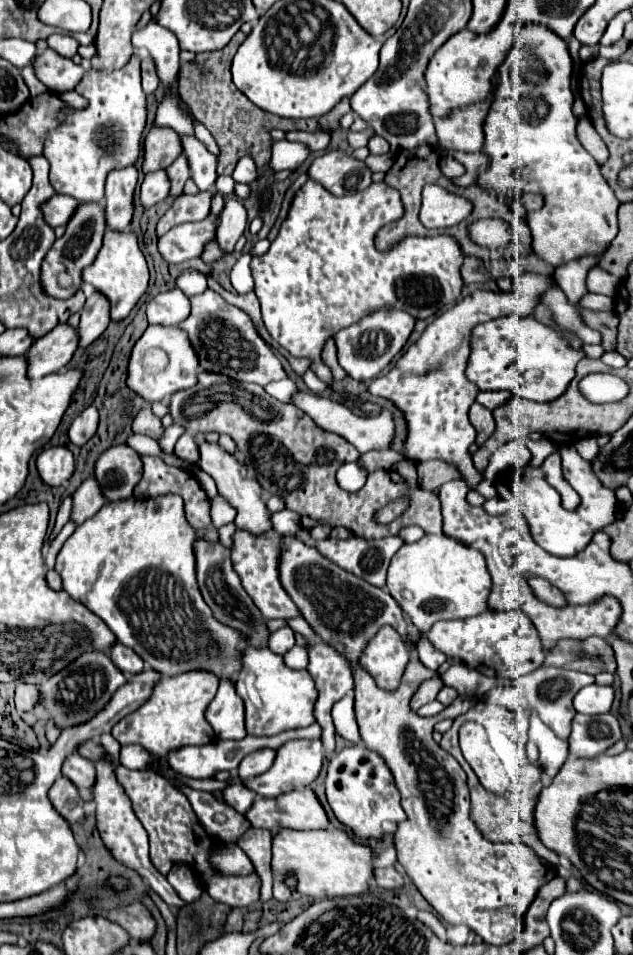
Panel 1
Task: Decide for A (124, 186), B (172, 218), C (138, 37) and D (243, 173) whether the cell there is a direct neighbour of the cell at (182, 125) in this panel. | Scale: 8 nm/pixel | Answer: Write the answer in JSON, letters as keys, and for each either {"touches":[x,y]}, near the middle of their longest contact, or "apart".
{"A":"apart","B":"apart","C":{"touches":[172,91]},"D":"apart"}

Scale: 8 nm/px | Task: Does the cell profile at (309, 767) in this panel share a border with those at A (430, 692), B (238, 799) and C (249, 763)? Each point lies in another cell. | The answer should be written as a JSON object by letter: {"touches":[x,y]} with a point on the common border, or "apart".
{"A":"apart","B":{"touches":[248,789]},"C":{"touches":[265,770]}}

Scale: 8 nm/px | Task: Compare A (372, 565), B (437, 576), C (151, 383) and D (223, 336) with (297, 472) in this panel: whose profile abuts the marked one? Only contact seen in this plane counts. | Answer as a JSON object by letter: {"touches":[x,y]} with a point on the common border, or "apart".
{"A":{"touches":[373,538]},"B":{"touches":[434,534]},"C":{"touches":[187,388]},"D":{"touches":[231,378]}}

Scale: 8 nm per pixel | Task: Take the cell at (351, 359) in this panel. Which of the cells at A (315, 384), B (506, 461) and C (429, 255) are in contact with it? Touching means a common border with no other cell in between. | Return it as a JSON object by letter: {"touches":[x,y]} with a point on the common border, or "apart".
{"A":"apart","B":"apart","C":{"touches":[351,325]}}

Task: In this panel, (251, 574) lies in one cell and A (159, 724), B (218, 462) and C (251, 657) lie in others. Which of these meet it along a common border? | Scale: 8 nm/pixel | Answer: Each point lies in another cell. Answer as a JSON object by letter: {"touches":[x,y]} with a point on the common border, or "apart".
{"A":"apart","B":{"touches":[252,533]},"C":"apart"}

